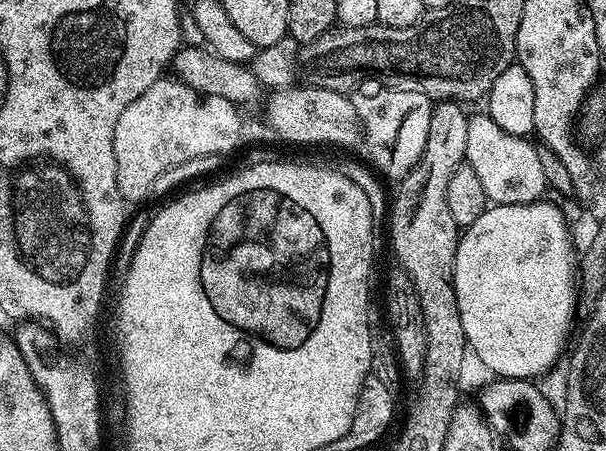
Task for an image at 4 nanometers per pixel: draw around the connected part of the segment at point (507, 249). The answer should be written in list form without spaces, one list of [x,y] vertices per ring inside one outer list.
[[[536,202],[534,204],[496,204],[488,206],[485,214],[481,214],[481,218],[477,218],[477,222],[473,222],[468,228],[460,235],[459,245],[457,246],[457,254],[455,255],[455,293],[457,294],[457,310],[461,310],[461,326],[465,326],[465,338],[467,339],[468,349],[476,356],[489,371],[495,372],[496,377],[510,378],[512,380],[526,380],[528,378],[539,378],[543,371],[554,362],[559,356],[559,351],[563,348],[563,343],[567,340],[567,331],[571,328],[571,320],[575,316],[575,294],[577,291],[577,268],[573,263],[573,256],[571,260],[571,240],[569,237],[569,226],[561,226],[561,221],[565,219],[564,213],[559,213],[553,205],[547,204],[548,202]]]

